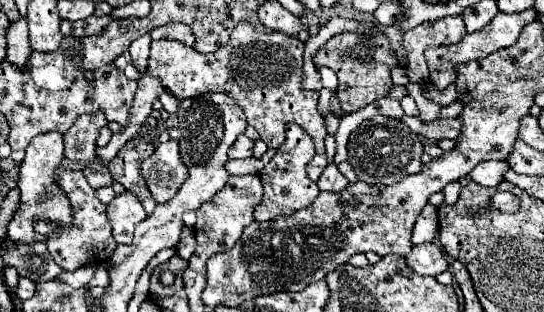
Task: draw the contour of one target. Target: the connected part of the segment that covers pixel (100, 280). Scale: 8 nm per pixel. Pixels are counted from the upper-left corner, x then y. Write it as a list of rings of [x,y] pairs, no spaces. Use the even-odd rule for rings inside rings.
[[[98,266],[94,276],[92,276],[92,280],[86,286],[88,288],[94,288],[94,286],[102,286],[104,288],[104,286],[108,286],[108,270],[104,266]]]

